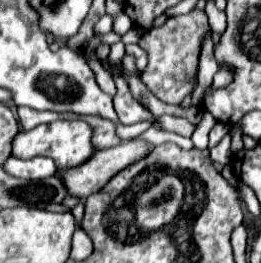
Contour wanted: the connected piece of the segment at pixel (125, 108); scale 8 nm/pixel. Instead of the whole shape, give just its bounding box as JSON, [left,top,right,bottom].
[113,74,157,124]

